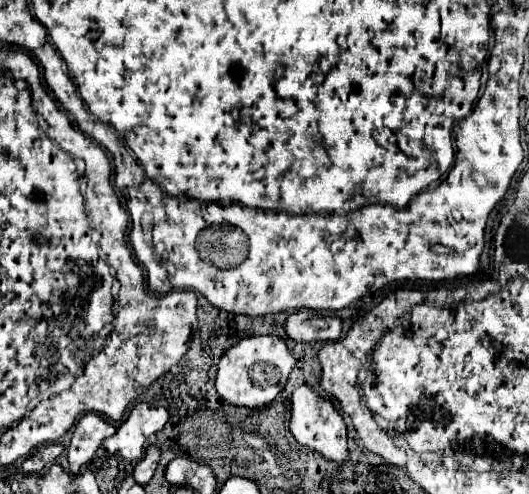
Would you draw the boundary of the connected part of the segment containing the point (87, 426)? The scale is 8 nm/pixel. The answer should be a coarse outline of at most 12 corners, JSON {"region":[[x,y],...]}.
{"region":[[83,416],[71,436],[69,470],[95,456],[115,426],[101,416]]}

